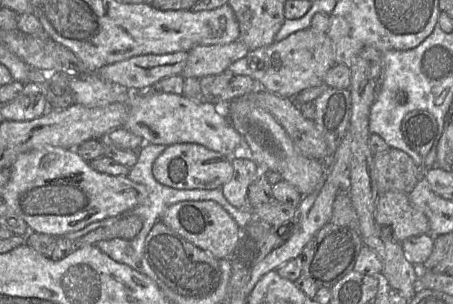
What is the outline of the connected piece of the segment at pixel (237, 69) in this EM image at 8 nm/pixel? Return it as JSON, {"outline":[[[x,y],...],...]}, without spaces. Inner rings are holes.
{"outline":[[[311,29],[295,32],[280,42],[249,51],[243,58],[232,63],[228,70],[236,75],[256,81],[259,88],[281,97],[293,99],[304,89],[324,83],[324,77],[335,65],[332,41],[326,33]]]}

